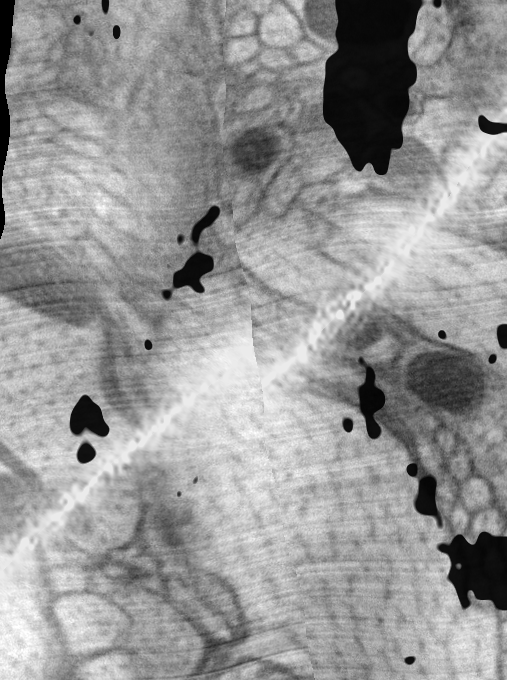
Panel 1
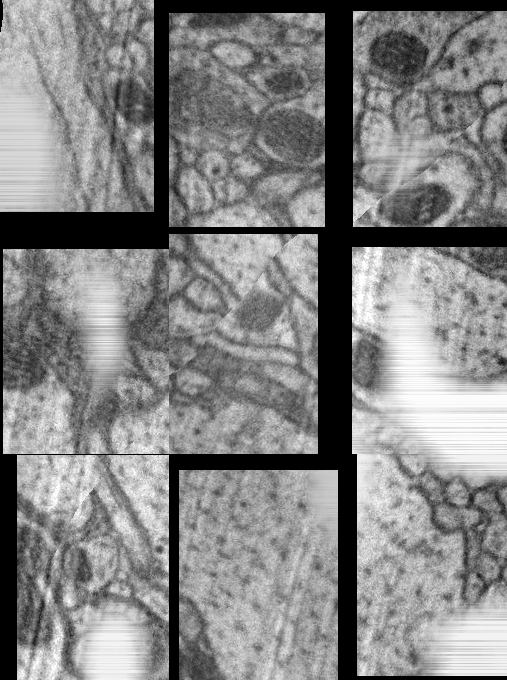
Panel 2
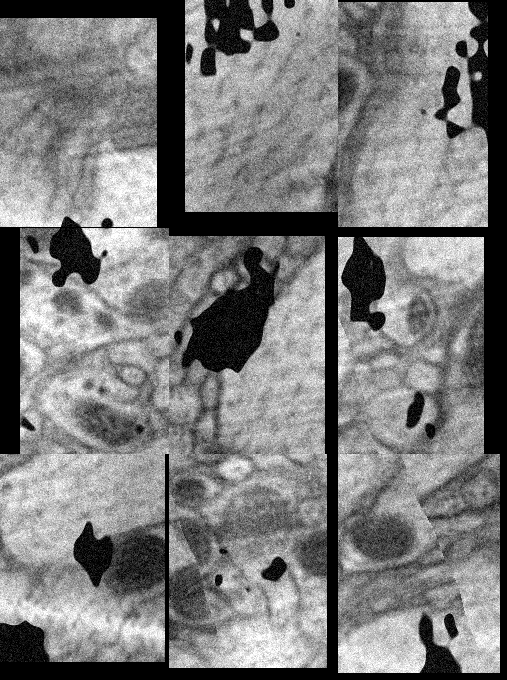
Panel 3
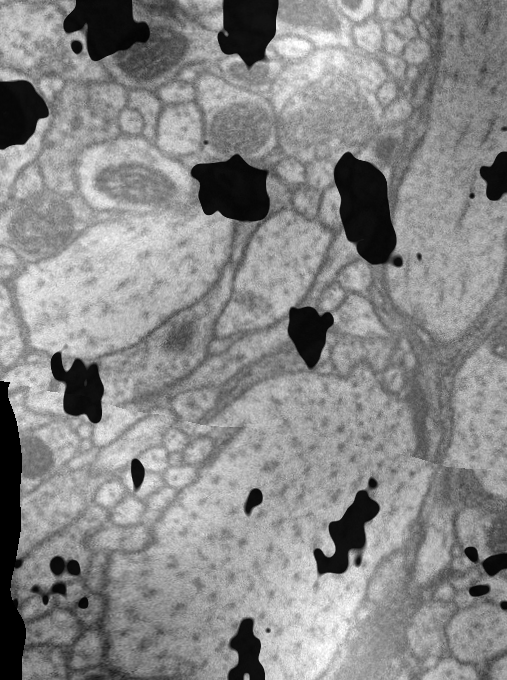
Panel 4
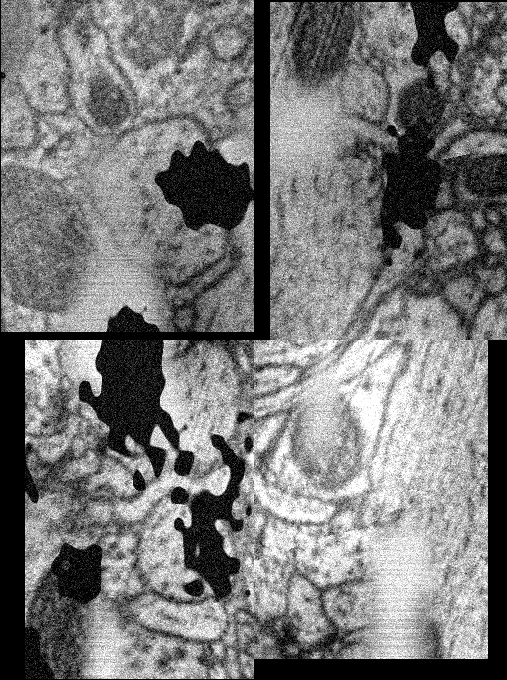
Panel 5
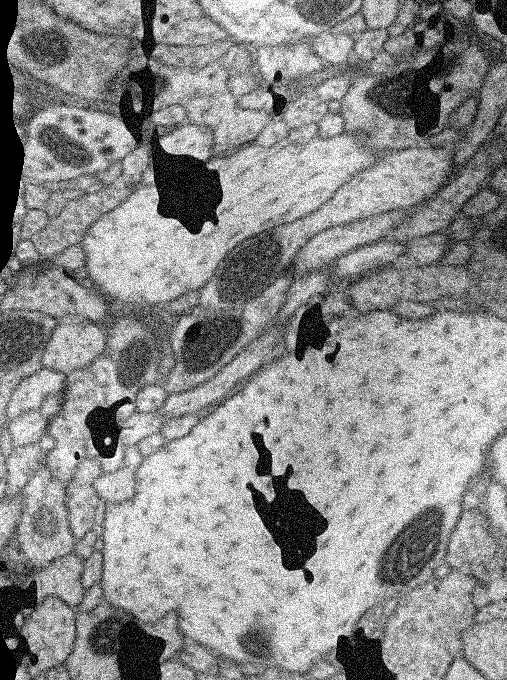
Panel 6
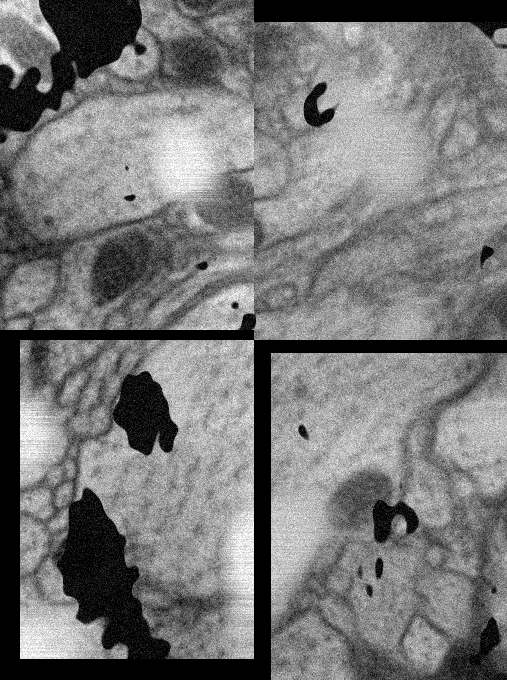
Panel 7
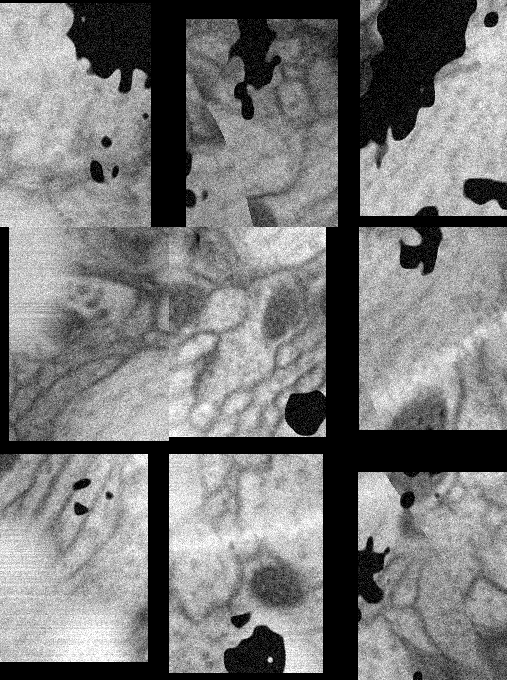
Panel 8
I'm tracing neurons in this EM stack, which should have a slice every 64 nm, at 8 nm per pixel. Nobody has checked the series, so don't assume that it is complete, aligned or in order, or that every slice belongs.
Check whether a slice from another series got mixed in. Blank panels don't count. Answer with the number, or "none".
5

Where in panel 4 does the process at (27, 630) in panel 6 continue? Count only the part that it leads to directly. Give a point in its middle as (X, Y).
(32, 677)

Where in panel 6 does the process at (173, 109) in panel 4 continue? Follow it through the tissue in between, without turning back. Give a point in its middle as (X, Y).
(184, 149)

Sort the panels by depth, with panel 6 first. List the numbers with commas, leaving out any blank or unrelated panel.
6, 8, 7, 1, 3, 2, 4

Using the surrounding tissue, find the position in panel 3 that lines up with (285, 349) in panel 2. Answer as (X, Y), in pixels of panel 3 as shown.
(351, 575)

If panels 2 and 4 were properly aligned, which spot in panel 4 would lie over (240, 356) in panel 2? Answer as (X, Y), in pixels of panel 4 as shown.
(272, 332)

